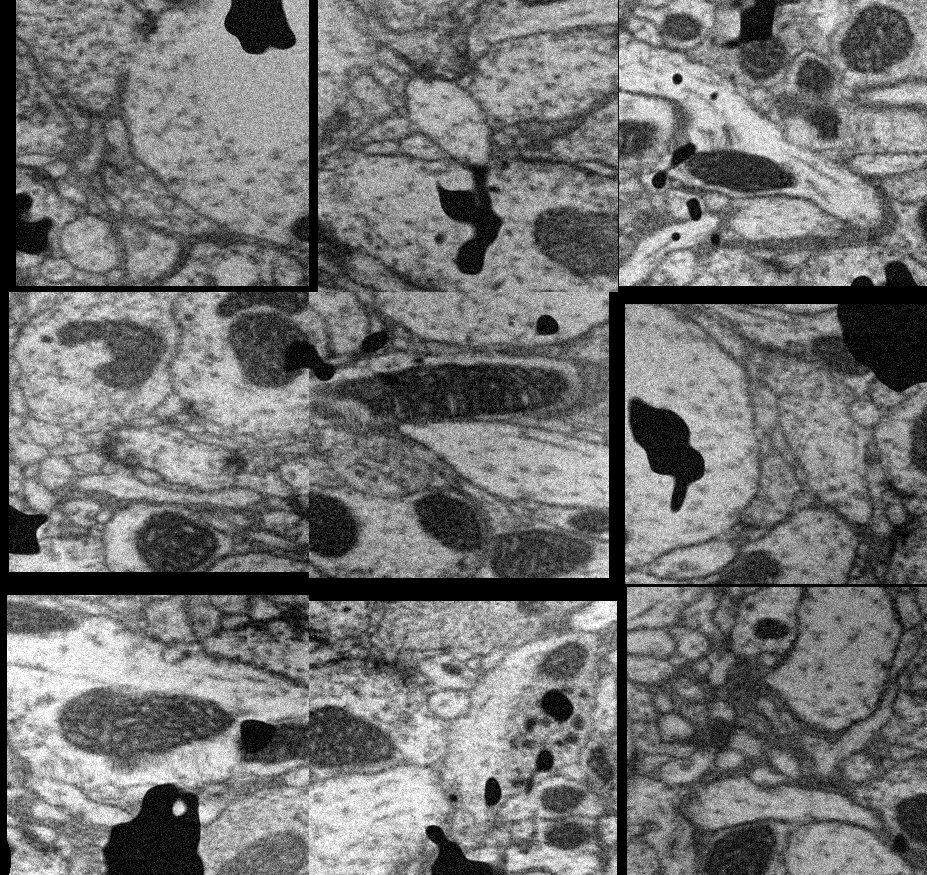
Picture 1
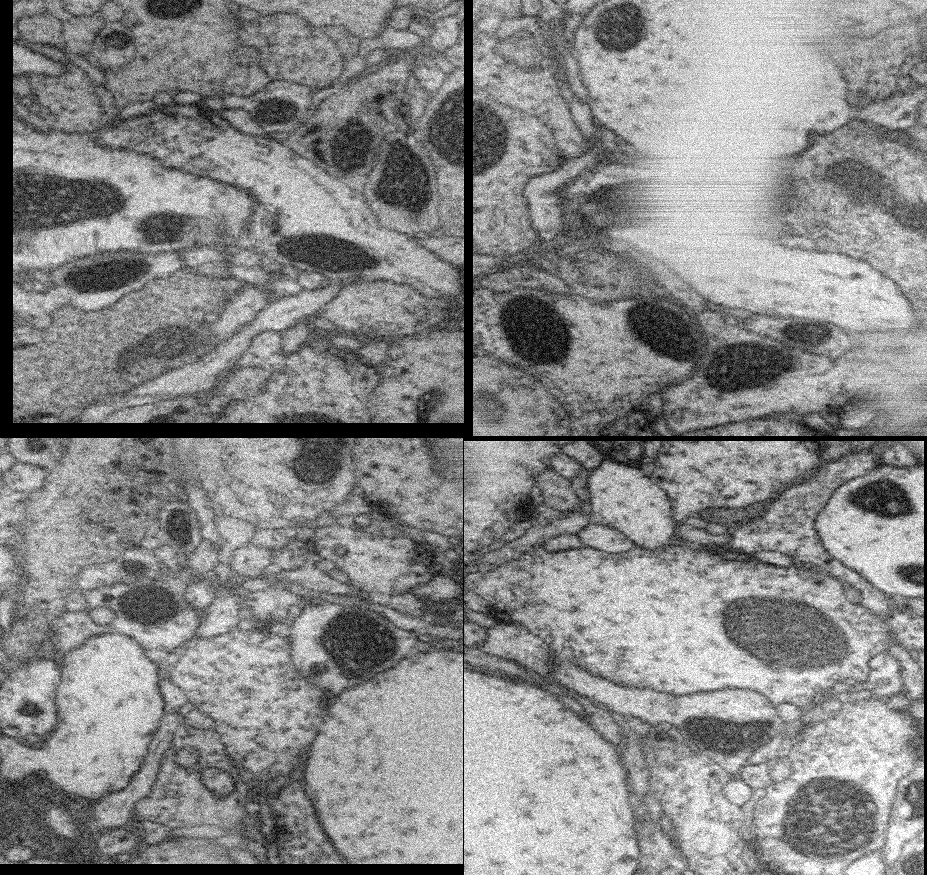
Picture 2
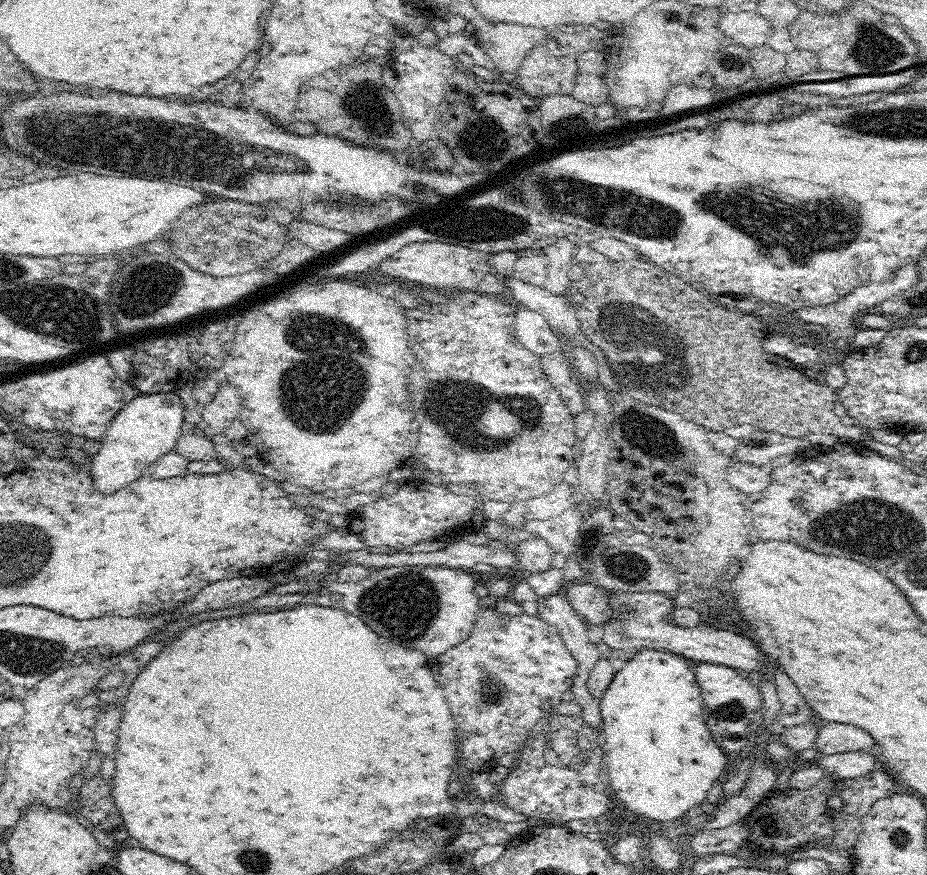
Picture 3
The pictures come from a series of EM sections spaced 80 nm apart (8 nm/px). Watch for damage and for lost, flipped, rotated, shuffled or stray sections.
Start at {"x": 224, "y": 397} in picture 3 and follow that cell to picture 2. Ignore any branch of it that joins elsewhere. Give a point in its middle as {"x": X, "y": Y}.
{"x": 557, "y": 492}

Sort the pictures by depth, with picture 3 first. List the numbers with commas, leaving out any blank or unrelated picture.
3, 1, 2

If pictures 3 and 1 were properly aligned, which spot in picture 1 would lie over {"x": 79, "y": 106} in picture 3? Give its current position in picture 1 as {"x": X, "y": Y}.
{"x": 533, "y": 360}

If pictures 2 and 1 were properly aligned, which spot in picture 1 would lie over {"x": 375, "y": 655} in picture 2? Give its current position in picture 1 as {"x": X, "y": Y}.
{"x": 187, "y": 560}

